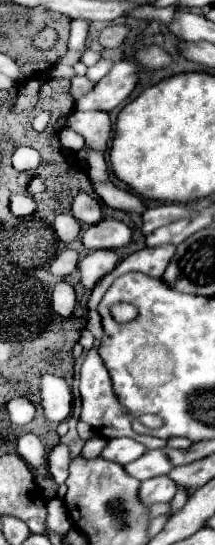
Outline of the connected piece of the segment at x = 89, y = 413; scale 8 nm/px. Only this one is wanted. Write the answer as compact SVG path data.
M95 348L89 350L83 366L81 366L81 382L79 382L79 392L83 398L83 410L81 410L81 420L87 422L93 430L97 430L97 434L101 434L103 438L117 438L117 436L127 436L133 440L139 440L141 444L145 444L149 450L151 448L165 448L165 440L155 438L155 436L139 436L133 432L131 428L131 414L127 414L127 410L119 404L119 400L115 400L115 392L111 388L111 378L109 372L99 356L99 352Z

